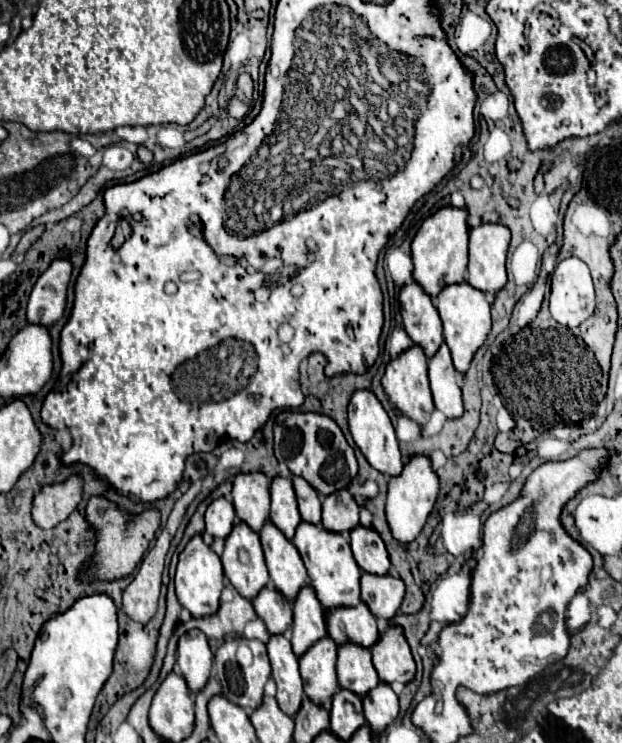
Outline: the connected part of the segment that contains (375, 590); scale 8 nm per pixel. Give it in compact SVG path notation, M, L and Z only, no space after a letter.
M362 576L362 602L376 618L392 620L400 612L404 598L404 584L398 578L386 576Z

